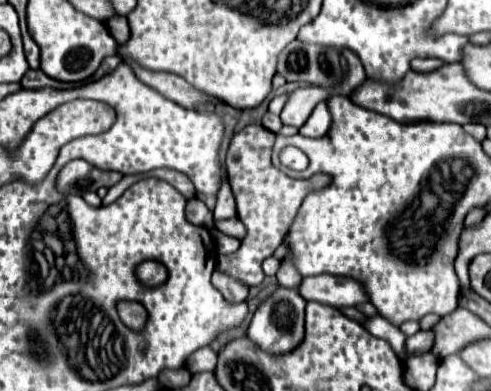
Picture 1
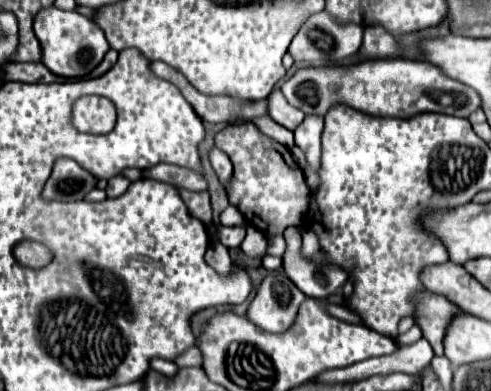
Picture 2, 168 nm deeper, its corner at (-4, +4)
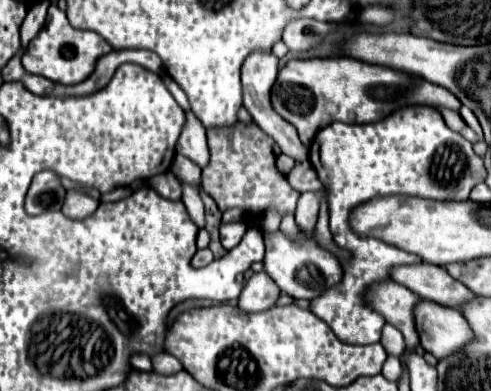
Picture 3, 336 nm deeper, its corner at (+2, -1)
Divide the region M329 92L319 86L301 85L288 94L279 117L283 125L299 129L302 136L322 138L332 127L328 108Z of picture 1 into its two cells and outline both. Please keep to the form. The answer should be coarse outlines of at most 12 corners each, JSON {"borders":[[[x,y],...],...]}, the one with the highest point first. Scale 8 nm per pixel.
{"borders":[[[301,85],[288,94],[279,117],[299,129],[329,92]],[[320,101],[299,133],[322,138],[331,127],[327,101]]]}

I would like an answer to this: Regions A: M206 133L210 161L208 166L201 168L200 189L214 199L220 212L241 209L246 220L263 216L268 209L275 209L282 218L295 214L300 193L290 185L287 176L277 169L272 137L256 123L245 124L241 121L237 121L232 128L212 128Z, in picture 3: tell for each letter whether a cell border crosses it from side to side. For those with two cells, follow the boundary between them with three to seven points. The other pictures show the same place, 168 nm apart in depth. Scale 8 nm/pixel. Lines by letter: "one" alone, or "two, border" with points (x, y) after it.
A: one

